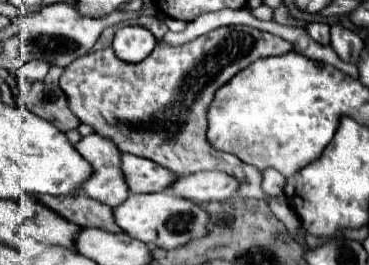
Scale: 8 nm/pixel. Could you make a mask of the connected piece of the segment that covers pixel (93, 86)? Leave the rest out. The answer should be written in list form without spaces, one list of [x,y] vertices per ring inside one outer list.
[[[232,25],[214,29],[208,35],[176,47],[158,41],[154,51],[136,65],[120,61],[112,47],[92,51],[64,69],[60,89],[66,93],[68,107],[80,123],[90,125],[98,135],[112,139],[122,153],[150,159],[176,175],[216,169],[236,177],[240,181],[238,195],[264,199],[272,213],[288,227],[290,235],[308,249],[298,235],[300,219],[286,203],[270,199],[262,191],[262,175],[252,165],[238,161],[238,157],[216,151],[206,139],[206,113],[214,93],[252,61],[284,55],[288,51],[292,51],[292,45],[282,37],[246,25]]]

